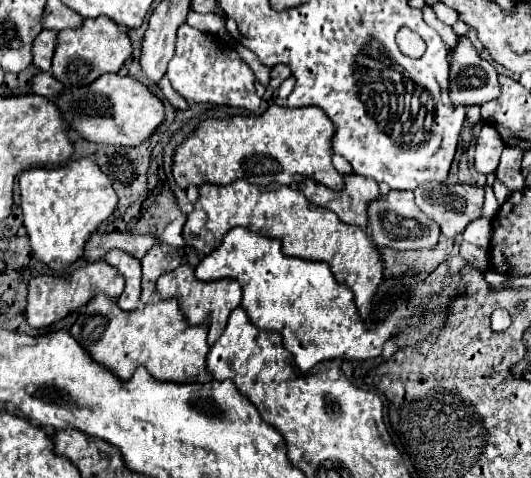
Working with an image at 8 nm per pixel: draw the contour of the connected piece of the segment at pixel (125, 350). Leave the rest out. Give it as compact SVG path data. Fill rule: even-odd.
M95 295L79 309L71 335L97 363L111 369L119 379L129 379L133 369L139 365L145 365L159 381L203 383L213 379L205 369L205 357L209 351L207 327L187 325L175 299L151 301L143 309L129 313L121 311L119 305L107 295Z

